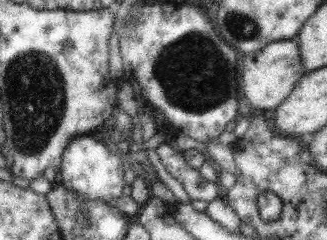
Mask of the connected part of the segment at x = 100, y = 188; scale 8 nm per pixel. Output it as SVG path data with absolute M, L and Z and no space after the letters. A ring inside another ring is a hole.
M77 136L69 142L61 159L61 181L65 190L77 192L81 200L103 200L113 203L123 195L126 179L120 154L112 153L107 144L92 136Z

